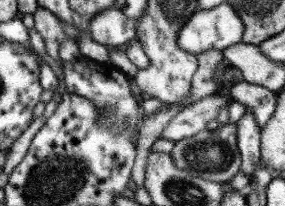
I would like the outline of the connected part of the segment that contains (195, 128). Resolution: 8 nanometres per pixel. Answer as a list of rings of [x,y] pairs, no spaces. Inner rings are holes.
[[[216,92],[214,95],[185,106],[166,125],[161,132],[161,139],[178,142],[183,138],[198,134],[205,129],[208,122],[217,118],[221,108],[228,107],[232,101],[230,97]]]

